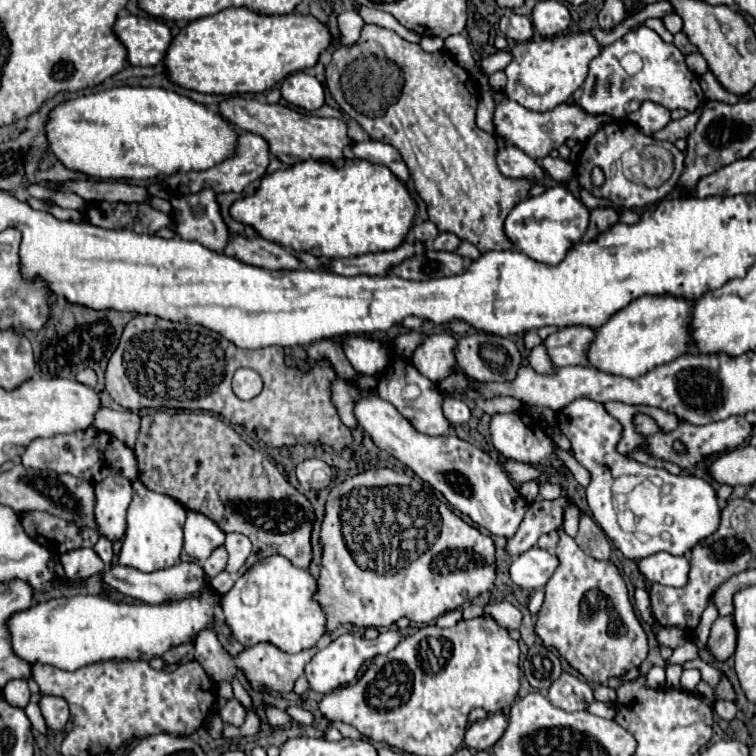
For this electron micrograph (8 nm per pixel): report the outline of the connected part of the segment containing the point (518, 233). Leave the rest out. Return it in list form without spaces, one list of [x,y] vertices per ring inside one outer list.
[[[556,185],[538,197],[520,201],[504,221],[504,233],[512,247],[534,261],[546,265],[558,265],[568,249],[578,243],[588,227],[590,211],[580,203],[564,185]]]

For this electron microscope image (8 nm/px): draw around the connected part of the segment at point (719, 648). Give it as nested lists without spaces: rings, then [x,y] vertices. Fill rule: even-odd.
[[[726,615],[726,617],[718,617],[712,625],[710,631],[710,639],[708,639],[708,649],[718,657],[718,659],[728,659],[730,655],[734,655],[736,649],[736,625],[734,625],[734,617]]]

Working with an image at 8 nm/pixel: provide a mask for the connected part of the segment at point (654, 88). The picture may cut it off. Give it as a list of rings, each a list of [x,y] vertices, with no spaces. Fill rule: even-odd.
[[[638,25],[622,39],[602,47],[600,55],[592,59],[586,81],[574,93],[574,103],[592,115],[606,113],[612,119],[624,119],[626,115],[634,113],[640,107],[640,103],[646,99],[664,105],[670,111],[686,109],[688,113],[696,111],[706,101],[698,77],[686,67],[684,55],[676,49],[676,45],[662,41],[660,35],[648,29],[646,25]],[[630,51],[638,53],[644,59],[644,69],[632,77],[628,77],[626,71],[620,67],[620,59]]]

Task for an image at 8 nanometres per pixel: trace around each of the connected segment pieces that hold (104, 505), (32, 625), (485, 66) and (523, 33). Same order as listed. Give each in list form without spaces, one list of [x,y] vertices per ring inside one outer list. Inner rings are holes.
[[[122,475],[96,483],[96,523],[100,535],[110,541],[124,537],[126,509],[132,501],[132,485]]]
[[[208,591],[194,599],[170,601],[162,605],[116,603],[98,595],[56,597],[36,603],[26,611],[14,613],[8,621],[8,633],[14,655],[34,665],[52,665],[64,671],[76,671],[88,663],[104,659],[146,659],[162,655],[172,645],[194,641],[196,633],[212,627],[212,609],[218,595]]]
[[[498,51],[498,53],[494,53],[494,55],[490,55],[490,57],[482,59],[482,61],[478,61],[478,67],[480,67],[480,71],[482,71],[484,75],[492,75],[492,73],[504,69],[510,61],[512,61],[512,53],[508,53],[508,51]]]
[[[512,13],[510,17],[502,17],[500,19],[500,31],[516,41],[516,43],[524,43],[524,41],[530,41],[532,35],[534,35],[534,25],[532,25],[532,19],[530,17],[522,17],[522,15],[516,15]]]

